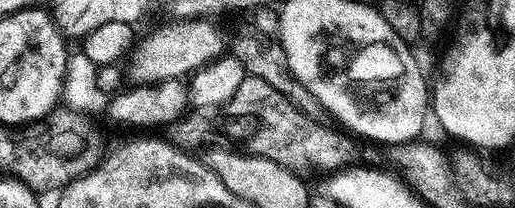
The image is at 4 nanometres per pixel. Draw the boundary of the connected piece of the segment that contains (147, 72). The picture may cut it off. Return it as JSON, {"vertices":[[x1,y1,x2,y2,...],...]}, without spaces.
{"vertices":[[179,17,172,19,138,40,130,52,125,65,126,80,134,86,152,86,165,80,184,78,203,65,217,59,225,49,214,22,201,17]]}

